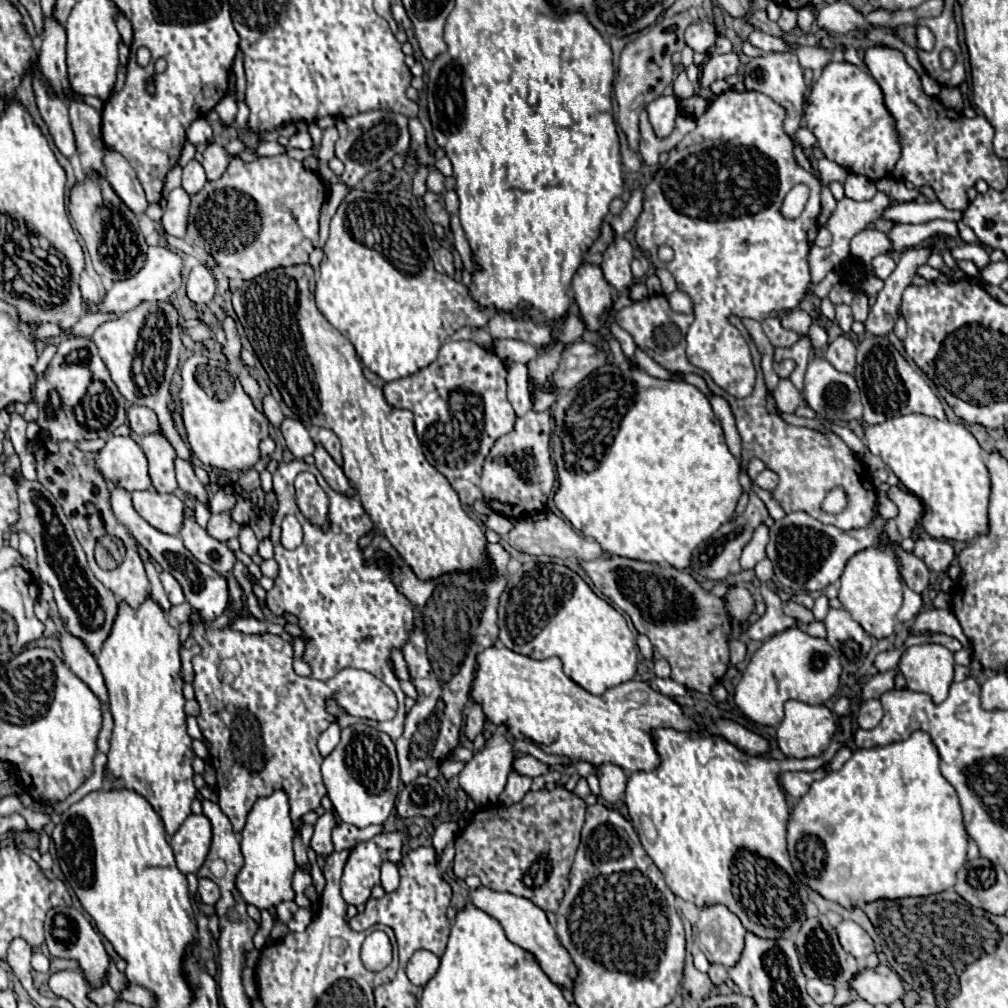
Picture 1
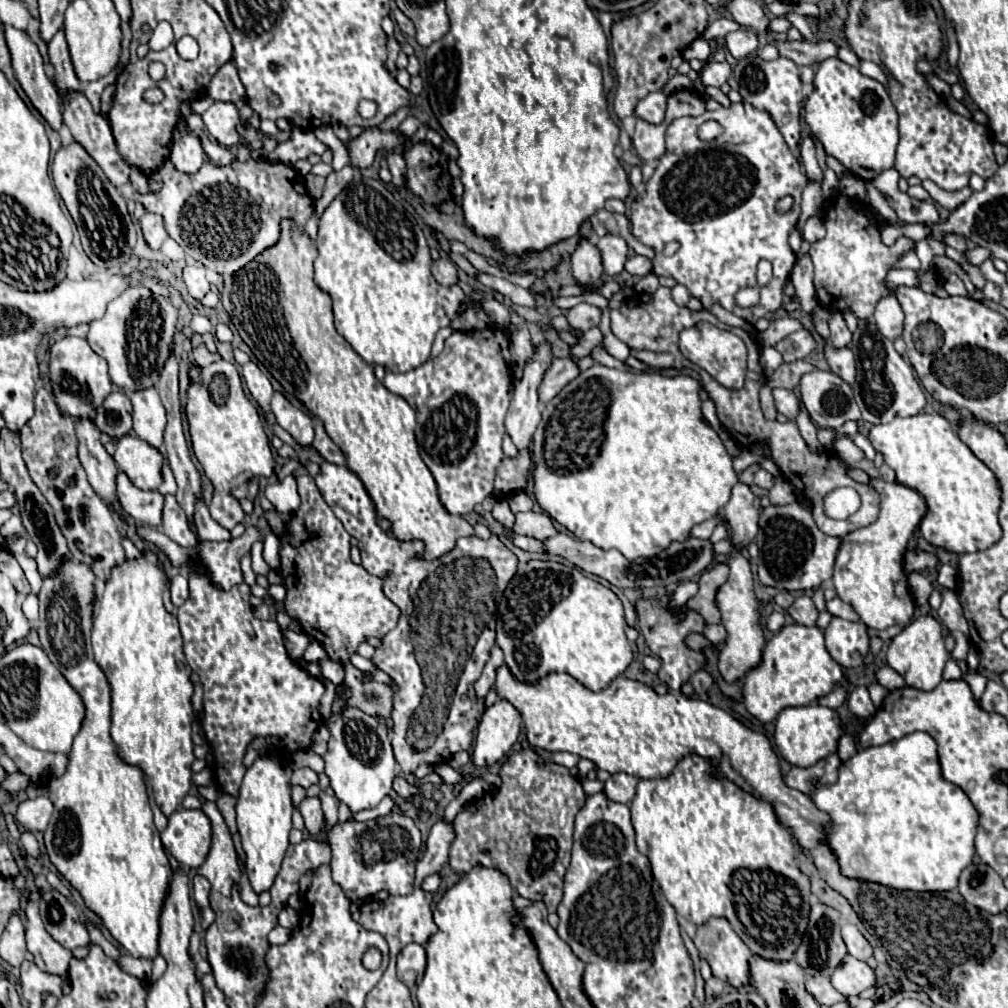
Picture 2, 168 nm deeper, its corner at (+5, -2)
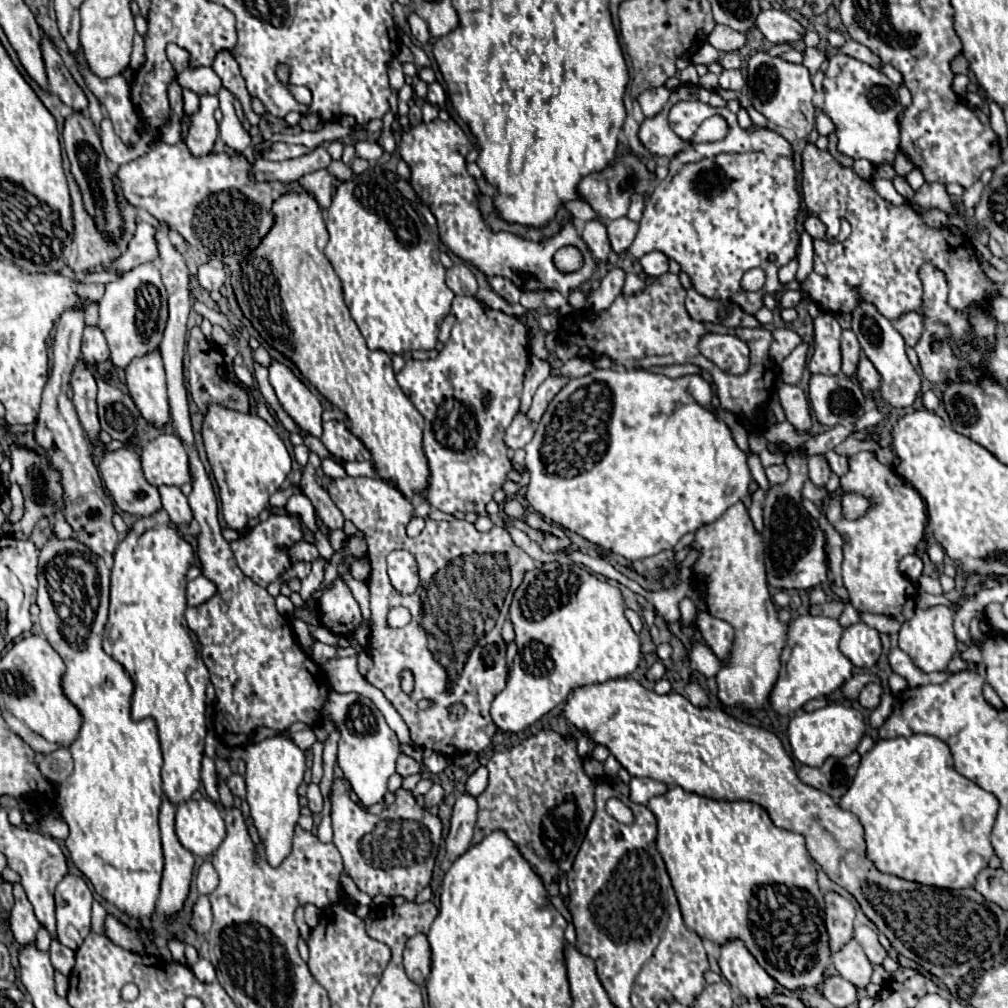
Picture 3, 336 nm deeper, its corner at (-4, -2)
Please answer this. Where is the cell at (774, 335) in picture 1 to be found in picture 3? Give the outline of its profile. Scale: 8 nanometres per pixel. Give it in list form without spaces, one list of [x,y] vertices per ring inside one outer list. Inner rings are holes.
[[[802,342],[800,346],[796,346],[788,358],[784,358],[784,362],[780,364],[780,378],[786,384],[798,384],[806,366],[806,354],[808,354],[808,346]]]

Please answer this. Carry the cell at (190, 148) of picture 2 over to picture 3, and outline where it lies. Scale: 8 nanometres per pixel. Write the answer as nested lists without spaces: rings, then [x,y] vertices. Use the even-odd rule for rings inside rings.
[[[204,94],[200,96],[198,112],[188,116],[190,128],[184,142],[194,156],[206,156],[214,148],[214,140],[218,138],[218,124],[214,120],[216,108],[218,108],[218,96]]]

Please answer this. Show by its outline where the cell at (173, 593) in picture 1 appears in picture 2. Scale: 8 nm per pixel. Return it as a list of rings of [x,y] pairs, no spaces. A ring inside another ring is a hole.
[[[177,574],[175,578],[171,578],[169,592],[171,592],[171,602],[173,602],[175,606],[181,606],[181,604],[183,604],[183,602],[189,598],[187,576],[183,576],[183,574]]]

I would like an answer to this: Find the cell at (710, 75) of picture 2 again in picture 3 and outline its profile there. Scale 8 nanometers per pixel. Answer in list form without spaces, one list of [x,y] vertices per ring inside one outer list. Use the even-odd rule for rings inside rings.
[[[724,70],[720,74],[720,86],[724,90],[734,90],[738,92],[742,86],[744,86],[744,78],[740,74],[740,70]]]

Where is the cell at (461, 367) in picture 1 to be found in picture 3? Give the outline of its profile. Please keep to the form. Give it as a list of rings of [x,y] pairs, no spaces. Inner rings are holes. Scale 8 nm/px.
[[[456,296],[450,312],[456,316],[456,322],[452,326],[450,340],[438,356],[430,360],[406,360],[406,366],[396,374],[396,380],[424,418],[424,454],[428,458],[430,476],[428,486],[420,496],[430,506],[448,514],[476,512],[482,516],[486,514],[486,504],[506,482],[506,474],[512,470],[508,448],[504,444],[504,430],[510,426],[520,406],[518,390],[522,390],[524,372],[530,362],[528,326],[516,316],[488,308],[476,296]]]

